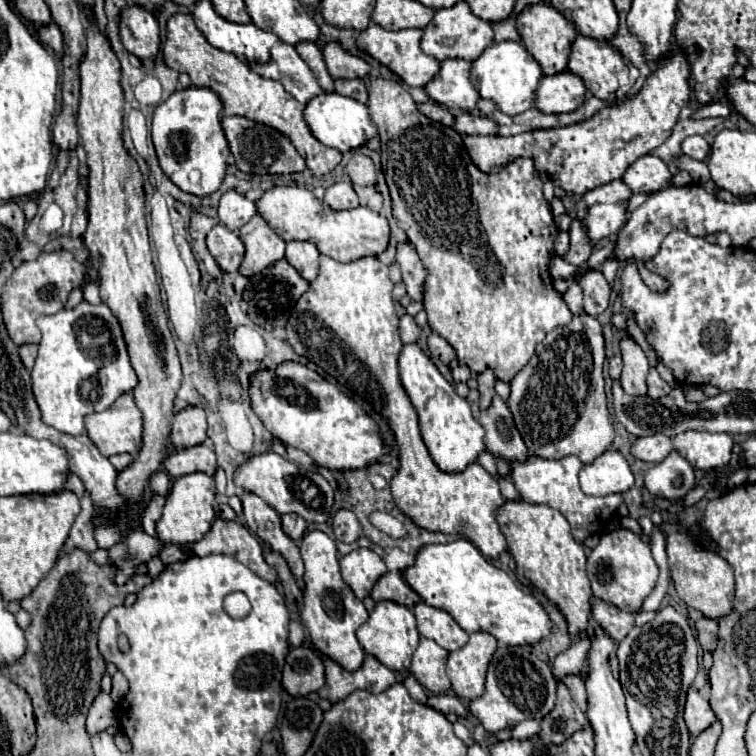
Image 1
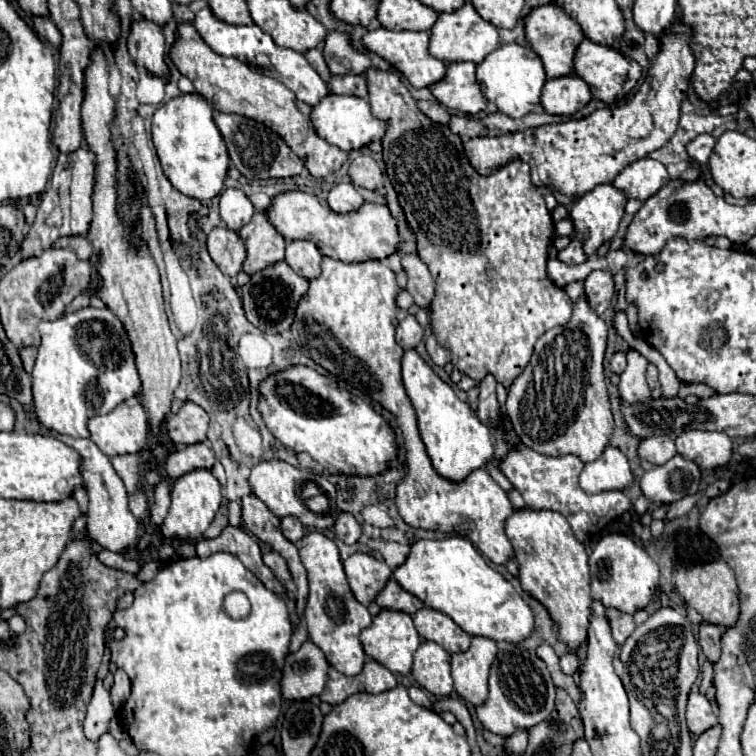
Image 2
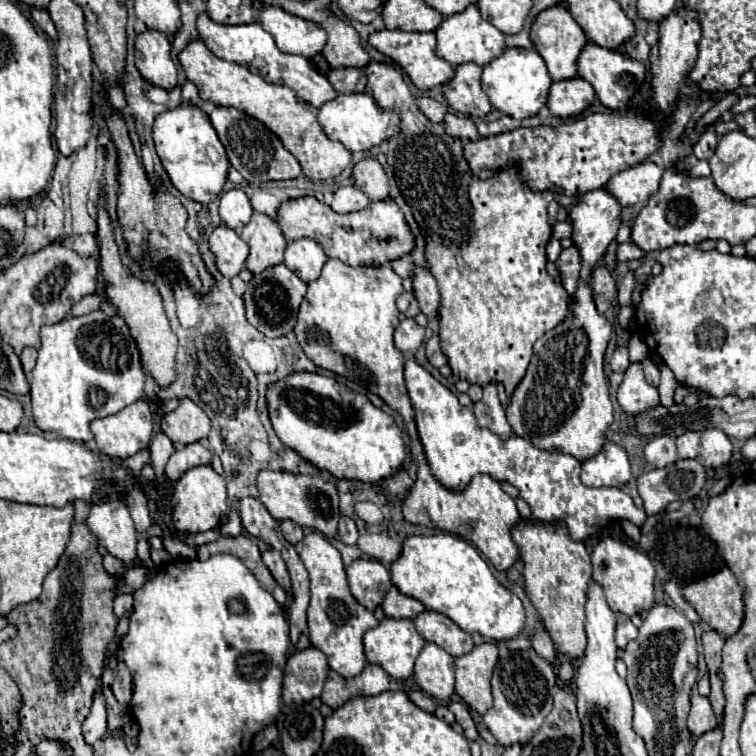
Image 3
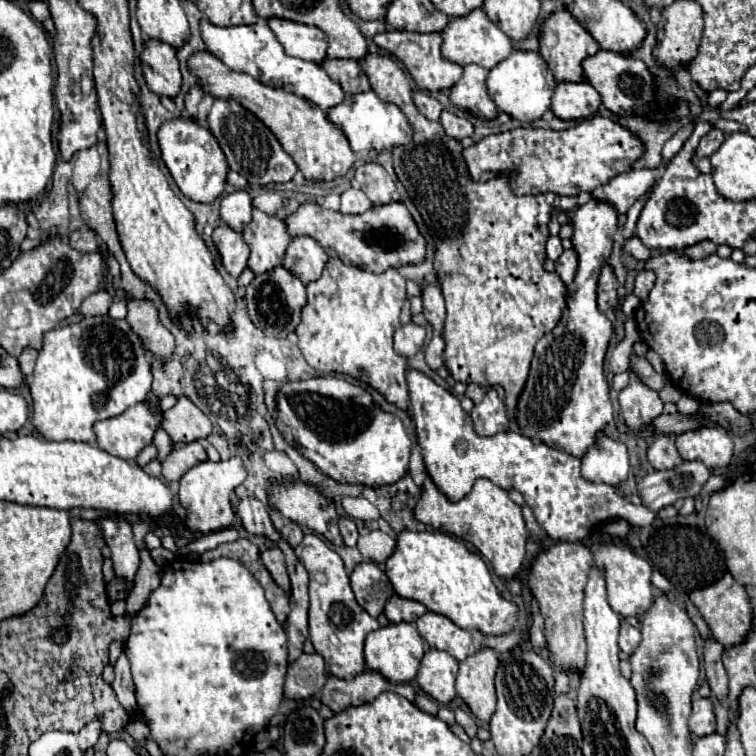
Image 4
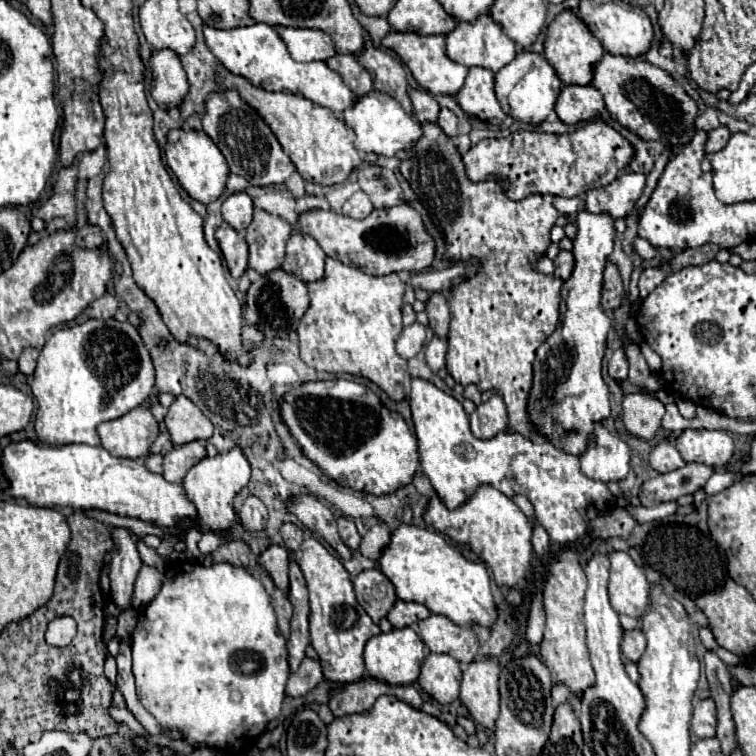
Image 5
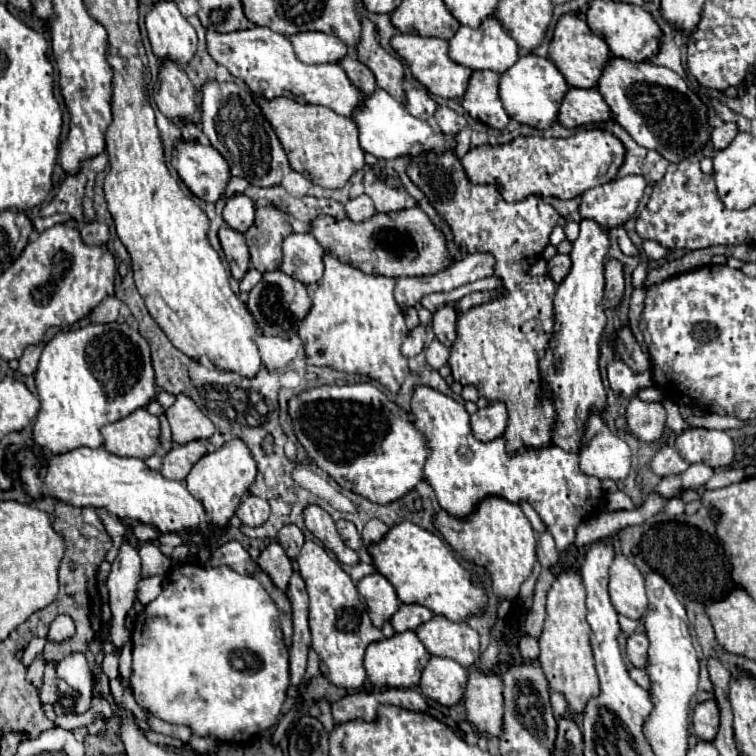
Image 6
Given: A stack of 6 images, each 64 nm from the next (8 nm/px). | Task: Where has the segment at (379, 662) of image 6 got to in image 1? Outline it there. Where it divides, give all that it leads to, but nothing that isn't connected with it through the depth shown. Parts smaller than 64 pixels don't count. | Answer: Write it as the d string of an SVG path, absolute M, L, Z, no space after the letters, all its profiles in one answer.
M376 602L374 610L370 612L368 620L358 628L358 642L362 644L364 652L376 656L386 668L394 670L394 672L408 672L410 662L412 662L412 654L418 646L418 630L416 630L416 620L414 614L410 612L410 608L396 604L396 602Z

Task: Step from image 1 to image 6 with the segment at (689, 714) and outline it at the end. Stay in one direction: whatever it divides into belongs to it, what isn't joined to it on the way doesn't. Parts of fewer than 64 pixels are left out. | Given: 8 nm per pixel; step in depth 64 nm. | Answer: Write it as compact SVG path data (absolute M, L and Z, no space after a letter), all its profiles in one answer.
M706 700L706 702L700 702L696 708L694 708L694 718L692 718L692 726L694 726L694 732L700 740L708 740L712 742L716 732L718 732L718 722L720 722L720 716L718 716L718 706L716 706L716 700Z

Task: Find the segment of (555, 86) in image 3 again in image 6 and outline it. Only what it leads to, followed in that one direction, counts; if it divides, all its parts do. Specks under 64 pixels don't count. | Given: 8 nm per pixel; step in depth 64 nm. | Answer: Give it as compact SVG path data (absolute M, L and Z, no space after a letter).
M570 88L558 110L558 122L566 128L610 120L610 108L596 88Z

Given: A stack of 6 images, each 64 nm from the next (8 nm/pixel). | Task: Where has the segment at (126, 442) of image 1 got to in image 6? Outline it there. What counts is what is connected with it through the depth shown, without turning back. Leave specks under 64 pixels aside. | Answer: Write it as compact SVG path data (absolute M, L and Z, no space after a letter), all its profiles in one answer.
M146 408L134 410L126 418L106 424L102 428L104 448L118 456L132 456L146 460L158 448L160 424Z

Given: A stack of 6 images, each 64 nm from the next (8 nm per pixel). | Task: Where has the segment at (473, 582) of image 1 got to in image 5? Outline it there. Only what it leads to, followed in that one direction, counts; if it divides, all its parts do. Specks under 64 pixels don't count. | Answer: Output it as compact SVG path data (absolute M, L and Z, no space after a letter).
M402 524L392 532L392 542L384 548L378 564L394 584L396 596L404 602L420 602L432 614L442 614L458 626L480 624L492 628L498 620L486 566L464 558L464 554L440 532Z

